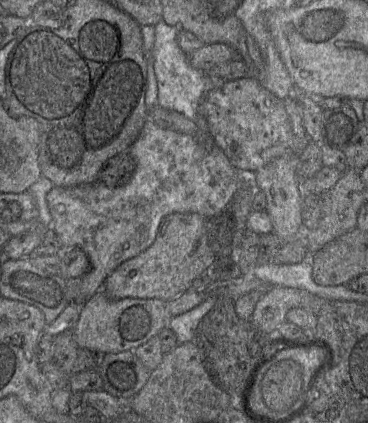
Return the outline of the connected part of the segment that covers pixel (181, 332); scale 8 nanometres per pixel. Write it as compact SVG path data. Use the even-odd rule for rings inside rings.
M208 297L193 309L170 317L167 327L175 333L178 344L194 341L200 321L214 307L216 301L216 297Z

